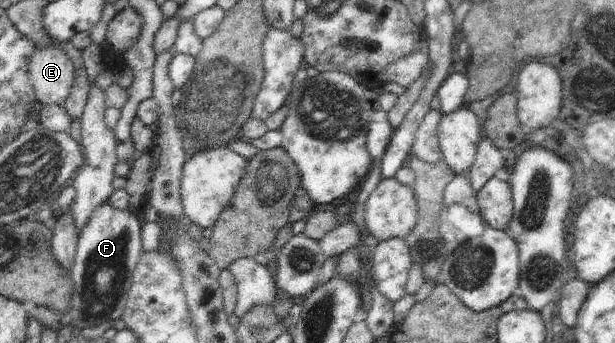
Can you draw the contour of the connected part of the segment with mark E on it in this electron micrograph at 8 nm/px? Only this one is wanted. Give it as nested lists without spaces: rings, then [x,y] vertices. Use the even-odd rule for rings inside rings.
[[[40,44],[29,62],[29,78],[42,105],[64,105],[75,82],[75,64],[56,47]]]

